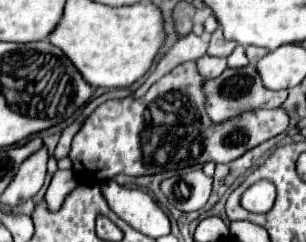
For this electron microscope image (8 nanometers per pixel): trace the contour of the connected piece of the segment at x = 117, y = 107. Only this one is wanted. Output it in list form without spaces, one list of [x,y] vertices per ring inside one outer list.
[[[188,61],[178,65],[174,71],[158,79],[144,97],[124,97],[124,99],[108,99],[104,101],[82,125],[72,141],[70,159],[74,163],[74,173],[82,183],[100,183],[100,179],[112,179],[118,173],[124,175],[154,175],[162,171],[202,165],[206,161],[228,163],[250,151],[252,147],[280,135],[290,117],[284,107],[278,109],[256,109],[250,113],[242,113],[224,123],[212,123],[204,111],[204,93],[202,93],[202,77],[196,71],[196,63]]]

